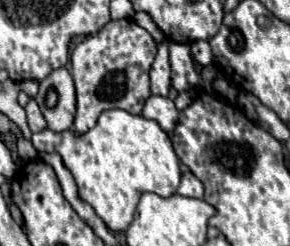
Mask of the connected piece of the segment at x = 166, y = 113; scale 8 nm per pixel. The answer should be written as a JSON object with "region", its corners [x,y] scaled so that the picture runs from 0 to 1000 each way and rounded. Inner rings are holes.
{"region":[[[521,390],[521,398],[500,415],[493,472],[548,496],[548,512],[555,512],[569,537],[597,537],[597,520],[603,520],[603,504],[610,504],[617,455],[610,455],[610,439],[603,439],[603,423],[597,423],[590,398]]]}

